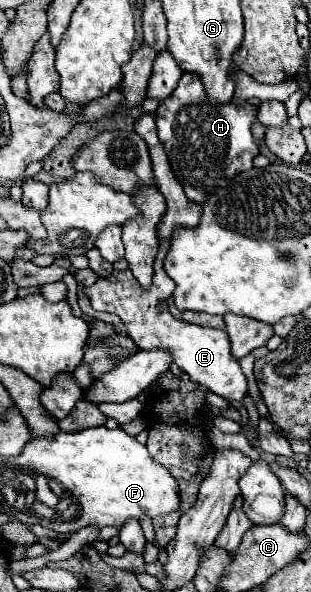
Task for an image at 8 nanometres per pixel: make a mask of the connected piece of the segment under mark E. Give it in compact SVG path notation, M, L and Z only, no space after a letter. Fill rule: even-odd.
M170 240L160 242L160 250L154 262L154 280L150 288L142 288L130 270L114 272L110 278L98 278L96 284L86 288L92 308L98 312L112 312L120 316L128 334L132 336L132 340L138 344L140 350L154 350L154 348L170 350L176 366L180 366L180 370L186 372L192 378L192 382L206 386L208 390L216 392L228 402L242 402L248 390L248 382L246 376L242 374L238 360L232 358L226 332L176 320L172 314L168 314L168 308L158 308L158 302L170 298L170 294L174 292L174 282L164 272L164 258L168 250L170 250Z

